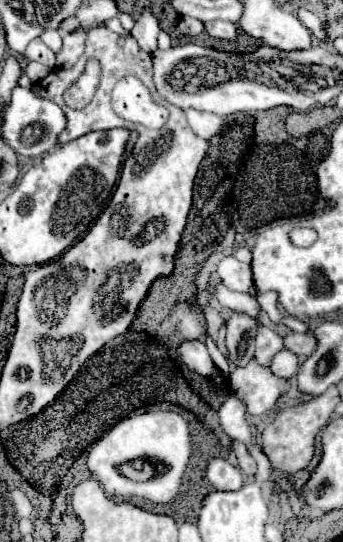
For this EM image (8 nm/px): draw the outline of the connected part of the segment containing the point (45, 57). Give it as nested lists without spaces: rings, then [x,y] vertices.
[[[35,38],[35,40],[29,42],[29,46],[25,50],[25,56],[29,60],[33,60],[33,62],[41,62],[41,64],[45,64],[49,68],[55,68],[55,56],[53,56],[53,52],[39,38]]]

